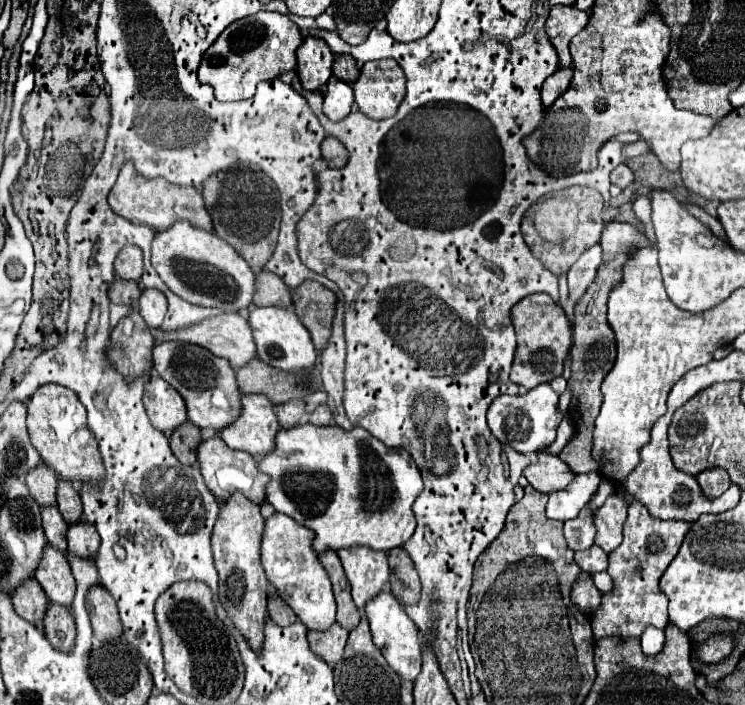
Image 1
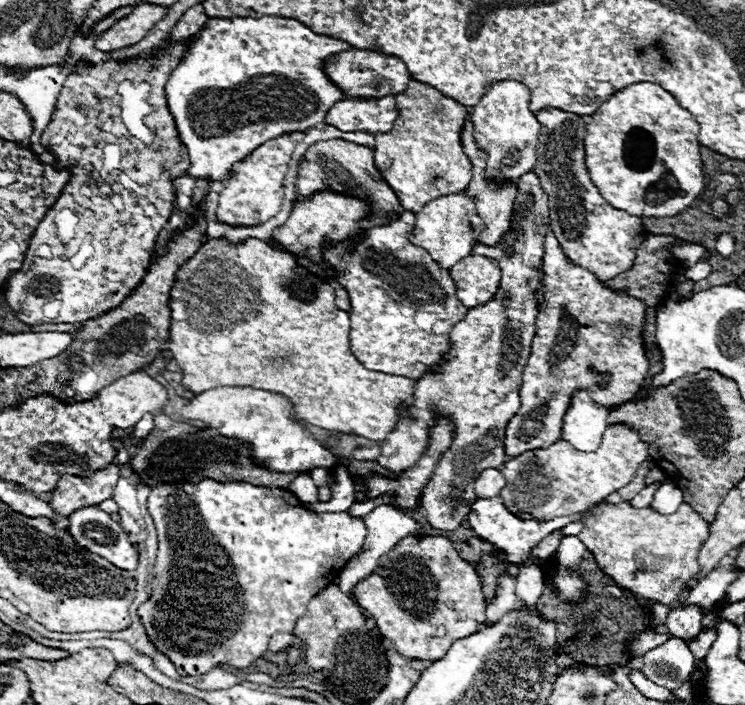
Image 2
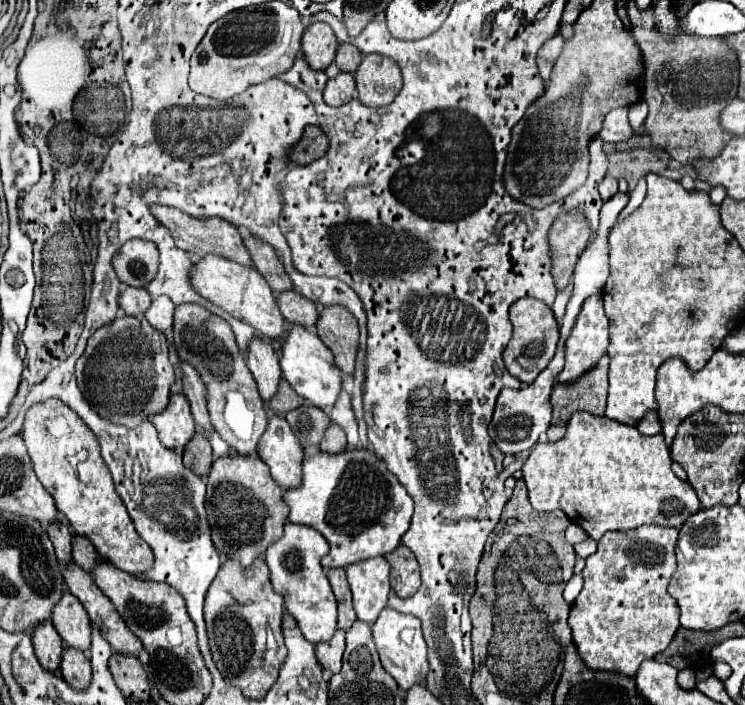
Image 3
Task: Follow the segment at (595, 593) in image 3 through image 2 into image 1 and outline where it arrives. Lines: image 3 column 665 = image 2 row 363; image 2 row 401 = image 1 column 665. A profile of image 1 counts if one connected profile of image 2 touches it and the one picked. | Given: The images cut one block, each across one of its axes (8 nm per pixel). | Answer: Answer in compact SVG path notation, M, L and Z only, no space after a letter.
M630 498L630 510L624 524L622 544L608 554L610 566L608 574L612 578L612 590L602 592L600 606L592 612L592 632L594 640L600 638L620 638L620 640L640 640L648 626L664 630L668 626L668 598L660 590L658 580L662 578L668 564L678 554L678 548L688 532L688 522L658 520L648 514L648 510Z

